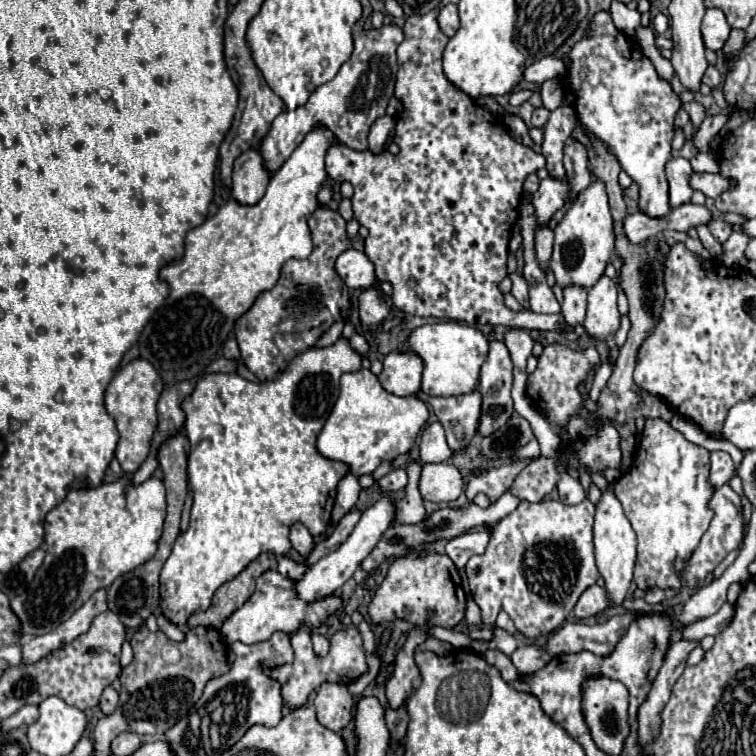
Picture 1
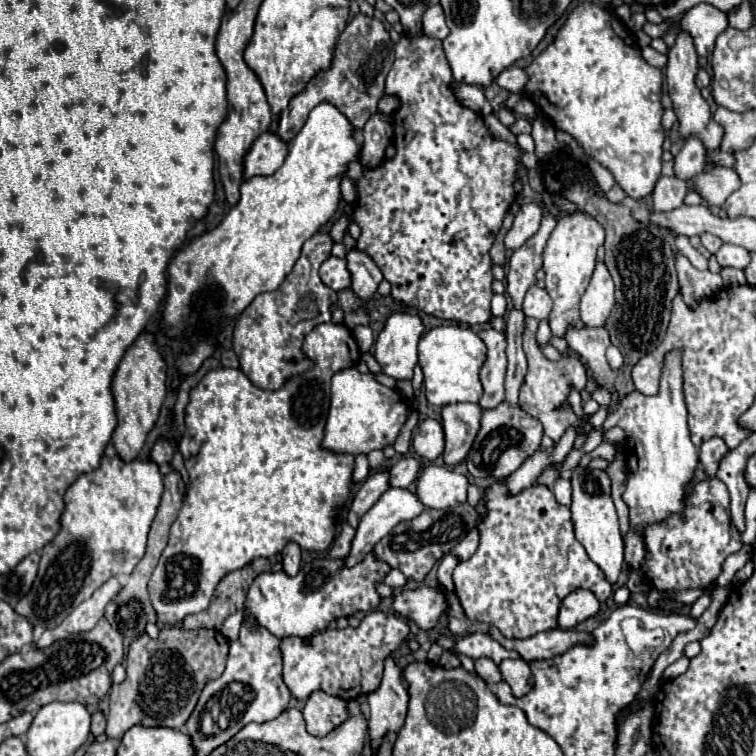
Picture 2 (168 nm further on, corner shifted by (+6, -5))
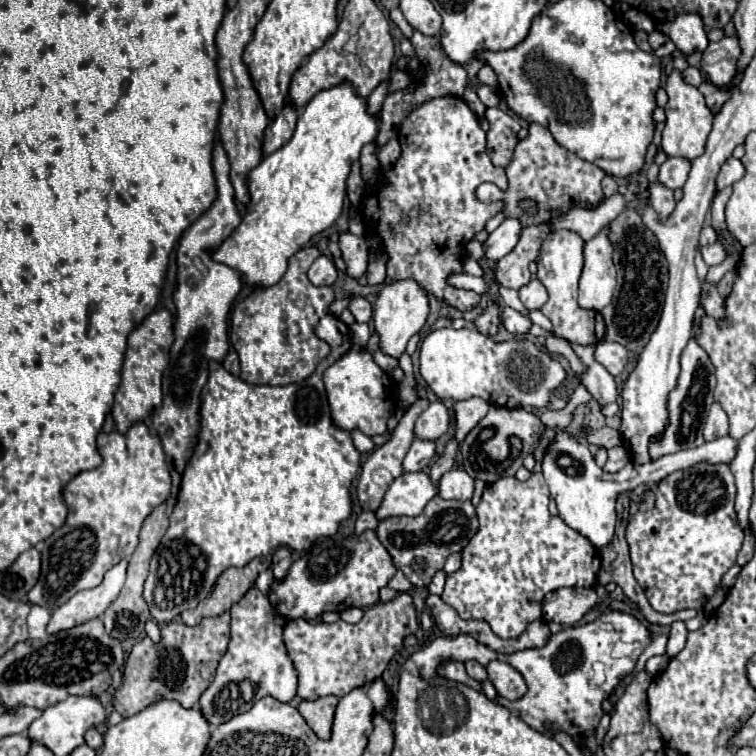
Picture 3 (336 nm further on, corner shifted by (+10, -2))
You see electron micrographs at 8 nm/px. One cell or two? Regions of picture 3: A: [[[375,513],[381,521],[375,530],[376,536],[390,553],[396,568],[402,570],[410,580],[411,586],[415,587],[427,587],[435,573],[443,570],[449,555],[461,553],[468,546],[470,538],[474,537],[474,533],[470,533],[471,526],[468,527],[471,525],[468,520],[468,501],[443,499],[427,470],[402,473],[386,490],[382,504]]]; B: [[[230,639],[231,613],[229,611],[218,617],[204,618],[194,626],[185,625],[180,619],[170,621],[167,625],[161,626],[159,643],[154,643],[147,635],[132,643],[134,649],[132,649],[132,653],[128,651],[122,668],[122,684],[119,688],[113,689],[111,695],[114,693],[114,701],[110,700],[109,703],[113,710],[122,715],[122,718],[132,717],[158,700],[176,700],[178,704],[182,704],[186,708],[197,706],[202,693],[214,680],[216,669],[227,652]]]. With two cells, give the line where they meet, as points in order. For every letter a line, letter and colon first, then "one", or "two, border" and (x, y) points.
A: two, border (437, 492), (417, 515), (386, 516), (381, 521)
B: one

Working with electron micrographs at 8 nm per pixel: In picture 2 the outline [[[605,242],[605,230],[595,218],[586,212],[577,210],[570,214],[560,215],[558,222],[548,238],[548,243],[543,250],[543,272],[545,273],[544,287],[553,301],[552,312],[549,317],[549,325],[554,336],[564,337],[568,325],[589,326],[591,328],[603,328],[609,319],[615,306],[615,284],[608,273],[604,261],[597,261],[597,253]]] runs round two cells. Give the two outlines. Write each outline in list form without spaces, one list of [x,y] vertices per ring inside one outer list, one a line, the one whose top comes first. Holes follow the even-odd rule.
[[[577,210],[560,215],[543,250],[544,287],[553,301],[549,325],[554,336],[564,337],[568,325],[580,328],[584,323],[579,316],[579,302],[589,286],[597,264],[597,253],[605,242],[605,230],[595,218]]]
[[[597,261],[589,286],[579,302],[579,316],[584,326],[603,328],[615,306],[615,284],[604,261]]]

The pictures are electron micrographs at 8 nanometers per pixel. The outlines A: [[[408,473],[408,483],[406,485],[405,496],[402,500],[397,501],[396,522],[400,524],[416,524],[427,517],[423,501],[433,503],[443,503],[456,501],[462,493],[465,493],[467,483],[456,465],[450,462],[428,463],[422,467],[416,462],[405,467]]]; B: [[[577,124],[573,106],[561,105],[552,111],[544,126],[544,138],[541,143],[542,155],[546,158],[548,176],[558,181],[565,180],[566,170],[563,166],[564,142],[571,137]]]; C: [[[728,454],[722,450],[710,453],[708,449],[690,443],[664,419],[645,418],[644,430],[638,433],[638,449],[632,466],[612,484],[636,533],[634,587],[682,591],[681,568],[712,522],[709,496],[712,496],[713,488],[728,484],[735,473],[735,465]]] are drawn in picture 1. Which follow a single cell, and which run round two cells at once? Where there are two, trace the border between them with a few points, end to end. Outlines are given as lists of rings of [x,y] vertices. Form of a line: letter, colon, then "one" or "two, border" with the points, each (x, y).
A: two, border (421, 467), (418, 491), (423, 500)
B: one
C: two, border (710, 453), (708, 480), (713, 487)

